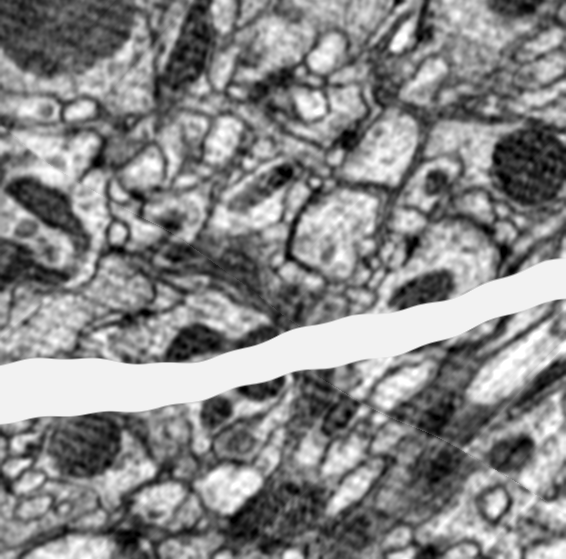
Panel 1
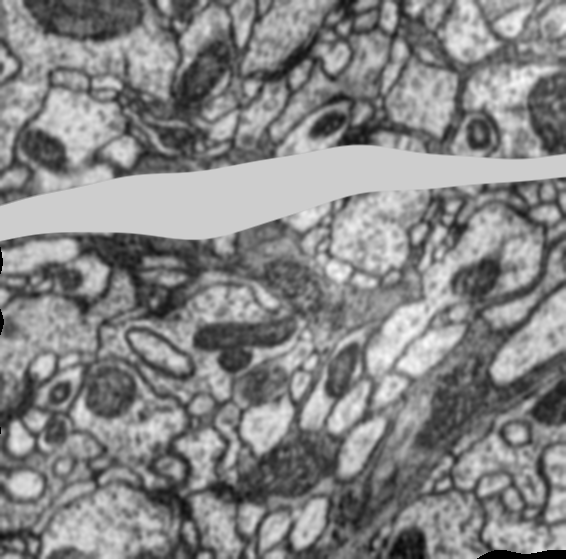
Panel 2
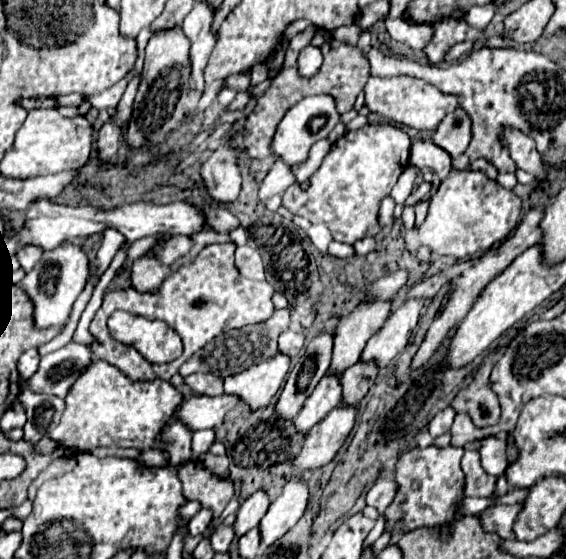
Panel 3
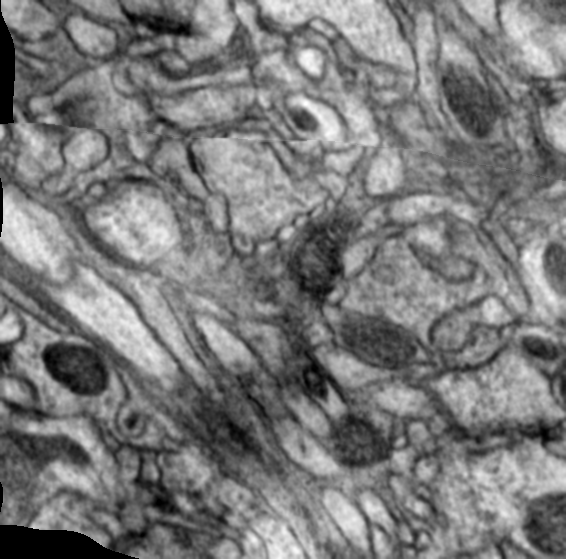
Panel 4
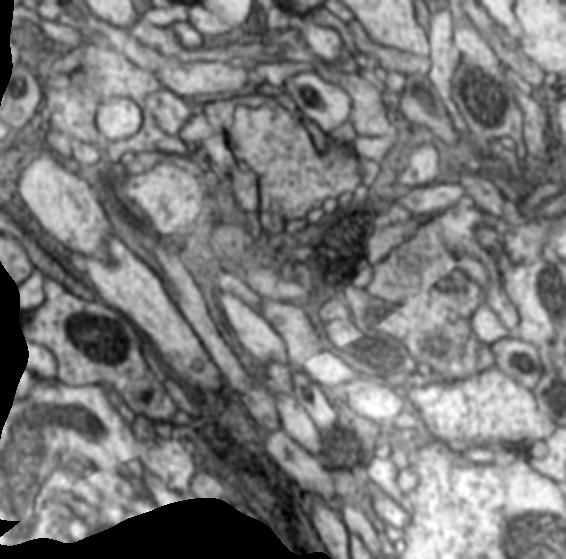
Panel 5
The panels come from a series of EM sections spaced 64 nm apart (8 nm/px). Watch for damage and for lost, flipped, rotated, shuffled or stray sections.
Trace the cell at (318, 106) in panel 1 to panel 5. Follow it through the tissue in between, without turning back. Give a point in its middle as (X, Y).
(324, 43)

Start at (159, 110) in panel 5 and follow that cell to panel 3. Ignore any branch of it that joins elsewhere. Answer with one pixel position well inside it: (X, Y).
(455, 133)

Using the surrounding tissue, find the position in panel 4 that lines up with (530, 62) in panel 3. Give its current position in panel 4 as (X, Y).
(91, 78)

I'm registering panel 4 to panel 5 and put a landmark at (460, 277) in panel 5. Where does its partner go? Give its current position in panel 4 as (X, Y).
(465, 264)

